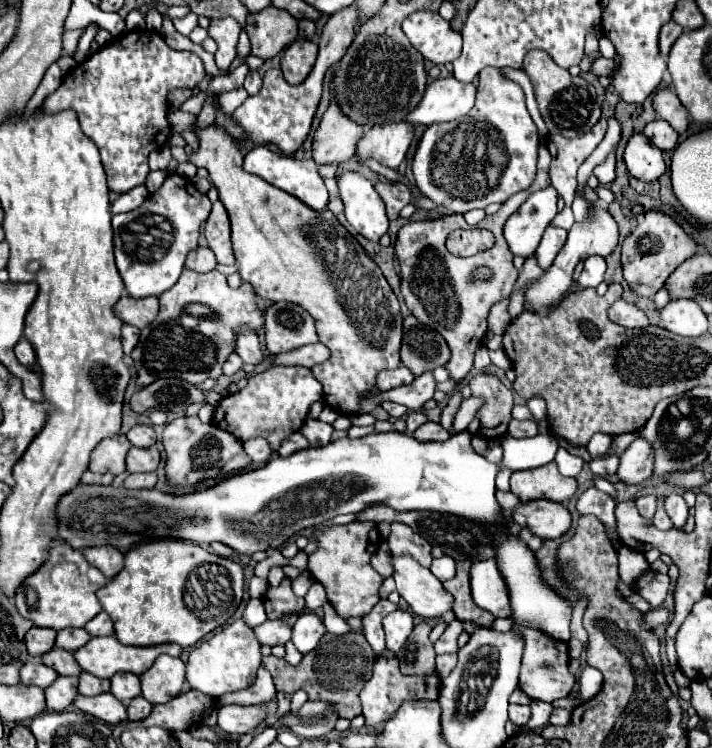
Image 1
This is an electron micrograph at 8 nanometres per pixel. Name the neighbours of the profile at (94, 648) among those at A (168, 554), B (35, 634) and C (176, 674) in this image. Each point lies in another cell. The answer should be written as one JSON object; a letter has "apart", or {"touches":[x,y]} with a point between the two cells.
{"A":{"touches":[146,646]},"B":"apart","C":{"touches":[156,658]}}

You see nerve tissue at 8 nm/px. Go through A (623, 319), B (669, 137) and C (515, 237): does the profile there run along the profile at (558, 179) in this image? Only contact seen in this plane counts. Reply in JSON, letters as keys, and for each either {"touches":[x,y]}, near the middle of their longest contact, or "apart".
{"A":"apart","B":"apart","C":{"touches":[555,190]}}

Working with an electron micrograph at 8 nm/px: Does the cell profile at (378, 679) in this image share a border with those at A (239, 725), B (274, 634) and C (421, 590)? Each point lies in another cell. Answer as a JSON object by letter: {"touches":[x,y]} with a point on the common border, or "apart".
{"A":"apart","B":"apart","C":"apart"}

